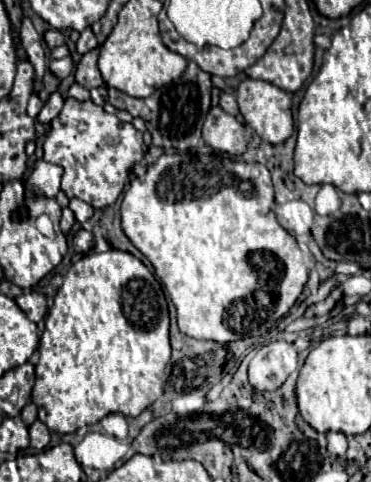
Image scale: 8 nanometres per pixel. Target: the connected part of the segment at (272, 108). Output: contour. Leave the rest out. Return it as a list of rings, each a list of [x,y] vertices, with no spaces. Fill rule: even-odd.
[[[245,79],[245,81],[241,81],[241,85],[237,89],[237,103],[239,103],[239,111],[245,119],[245,123],[263,141],[267,141],[271,145],[279,145],[291,137],[291,133],[293,133],[292,100],[283,89],[279,89],[267,81]]]

